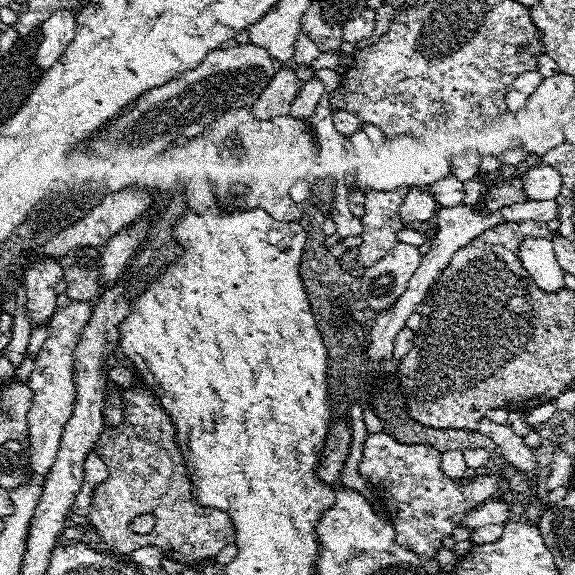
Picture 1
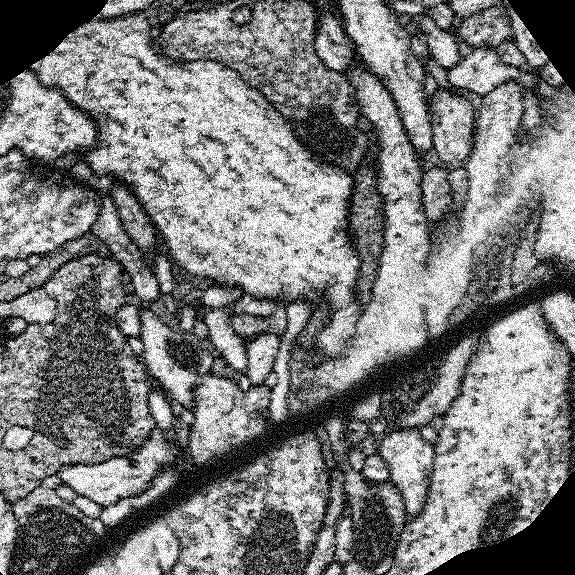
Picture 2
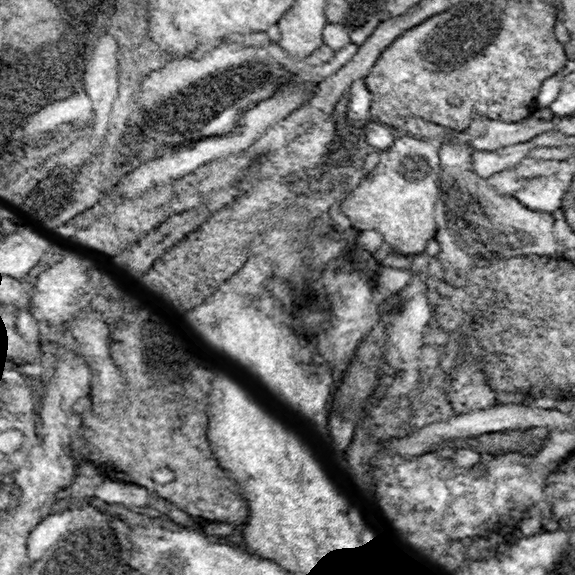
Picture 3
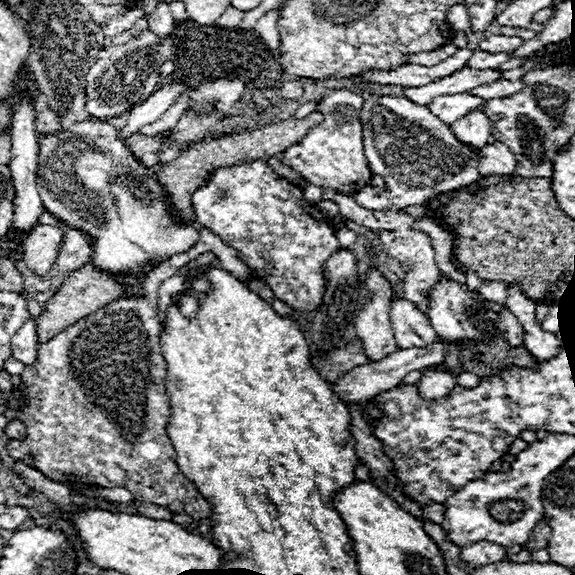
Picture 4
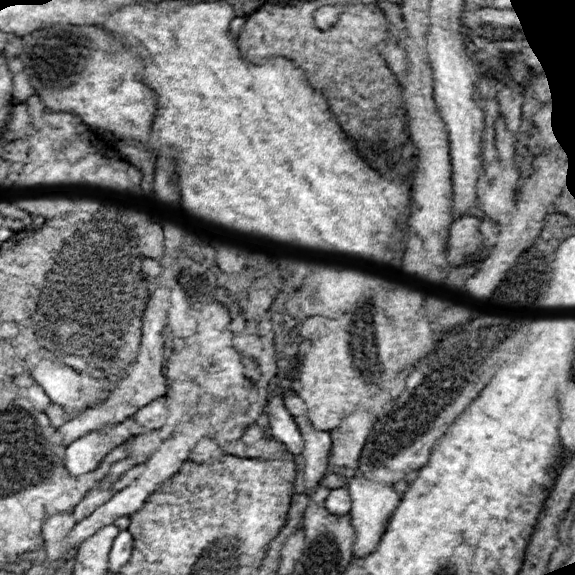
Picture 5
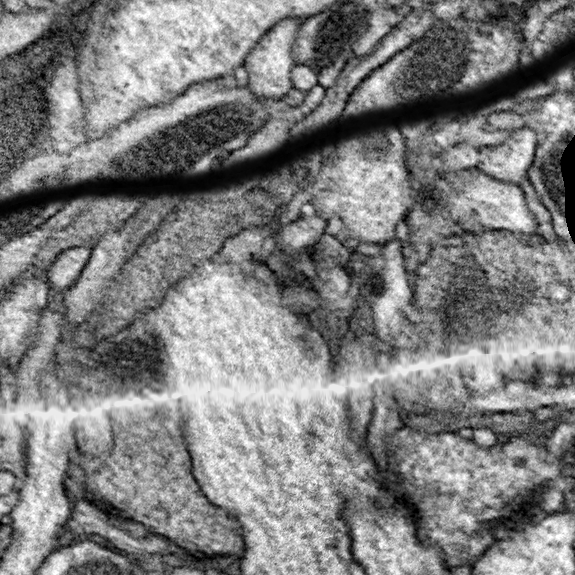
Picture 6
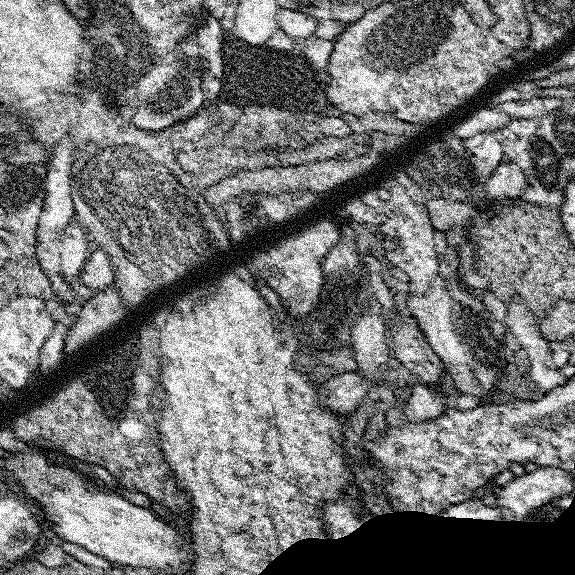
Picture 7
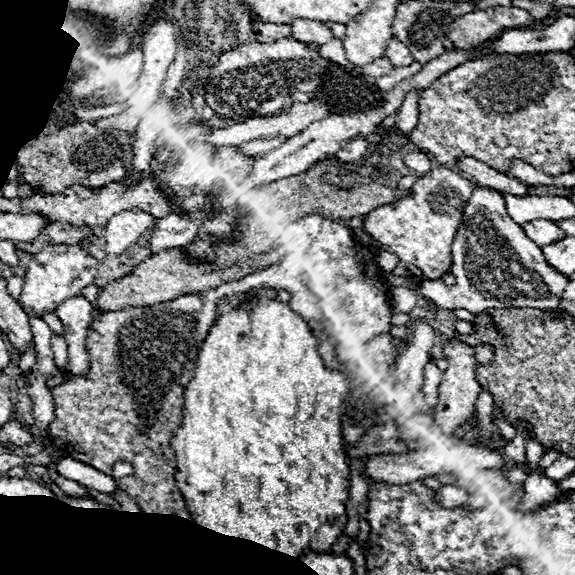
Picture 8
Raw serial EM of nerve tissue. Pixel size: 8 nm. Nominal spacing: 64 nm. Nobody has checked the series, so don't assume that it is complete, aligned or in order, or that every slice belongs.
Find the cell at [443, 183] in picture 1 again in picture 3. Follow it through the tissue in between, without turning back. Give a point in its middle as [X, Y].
[506, 183]

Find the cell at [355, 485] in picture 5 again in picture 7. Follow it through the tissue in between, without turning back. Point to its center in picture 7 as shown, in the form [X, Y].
[254, 20]

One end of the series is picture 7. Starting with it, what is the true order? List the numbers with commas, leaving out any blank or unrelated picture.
7, 4, 8, 3, 6, 2, 5, 1

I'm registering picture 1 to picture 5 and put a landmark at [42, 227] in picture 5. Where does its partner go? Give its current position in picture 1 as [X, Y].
[499, 404]

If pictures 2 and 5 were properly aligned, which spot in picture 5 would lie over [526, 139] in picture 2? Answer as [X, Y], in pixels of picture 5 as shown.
[564, 209]

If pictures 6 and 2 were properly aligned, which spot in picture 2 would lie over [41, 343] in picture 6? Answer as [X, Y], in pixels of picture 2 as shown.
[416, 109]

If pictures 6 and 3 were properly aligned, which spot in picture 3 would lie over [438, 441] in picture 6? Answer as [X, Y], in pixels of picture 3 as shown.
[418, 461]

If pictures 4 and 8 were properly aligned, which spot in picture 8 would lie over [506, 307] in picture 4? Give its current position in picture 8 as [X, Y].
[526, 440]

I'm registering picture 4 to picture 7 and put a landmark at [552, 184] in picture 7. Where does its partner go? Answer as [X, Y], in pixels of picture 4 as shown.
[539, 158]

